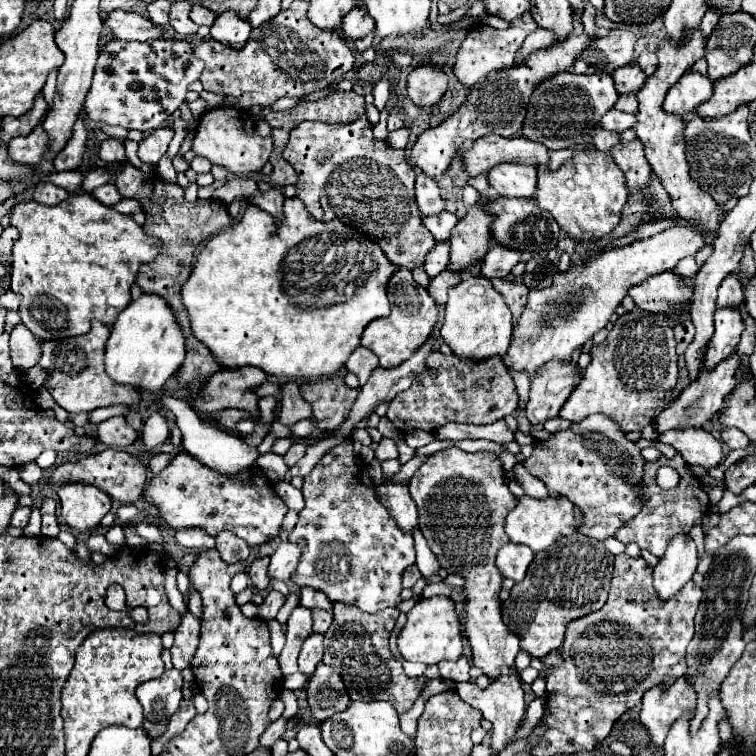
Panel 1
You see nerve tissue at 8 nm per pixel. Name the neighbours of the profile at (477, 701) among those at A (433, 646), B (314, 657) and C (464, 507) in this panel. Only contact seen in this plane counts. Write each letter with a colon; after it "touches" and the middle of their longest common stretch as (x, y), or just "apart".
A: apart
B: apart
C: touches (501, 670)

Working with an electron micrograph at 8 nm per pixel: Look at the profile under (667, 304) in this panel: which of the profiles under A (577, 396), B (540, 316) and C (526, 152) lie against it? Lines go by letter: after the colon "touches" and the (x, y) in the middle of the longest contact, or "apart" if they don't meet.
A: touches (650, 312)
B: touches (646, 279)
C: apart

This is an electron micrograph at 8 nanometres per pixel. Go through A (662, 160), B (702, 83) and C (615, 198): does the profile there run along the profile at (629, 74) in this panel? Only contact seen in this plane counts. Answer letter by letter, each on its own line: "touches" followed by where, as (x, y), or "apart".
A: touches (642, 85)
B: apart
C: apart

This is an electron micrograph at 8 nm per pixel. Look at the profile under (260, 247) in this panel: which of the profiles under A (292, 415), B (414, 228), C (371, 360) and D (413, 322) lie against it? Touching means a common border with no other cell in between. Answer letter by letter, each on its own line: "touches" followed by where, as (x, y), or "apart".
A: touches (291, 380)
B: touches (349, 227)
C: touches (349, 356)
D: touches (389, 306)

